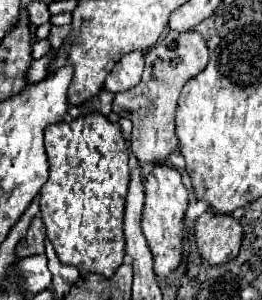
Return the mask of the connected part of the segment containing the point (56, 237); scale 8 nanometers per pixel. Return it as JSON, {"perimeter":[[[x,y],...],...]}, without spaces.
{"perimeter":[[[100,113],[74,119],[70,125],[60,121],[44,131],[44,145],[50,161],[50,177],[40,189],[40,213],[46,225],[46,235],[52,241],[58,259],[66,265],[76,265],[88,273],[100,273],[112,277],[124,259],[124,233],[122,233],[122,211],[124,195],[128,191],[130,167],[126,143],[118,123],[110,123]]]}

